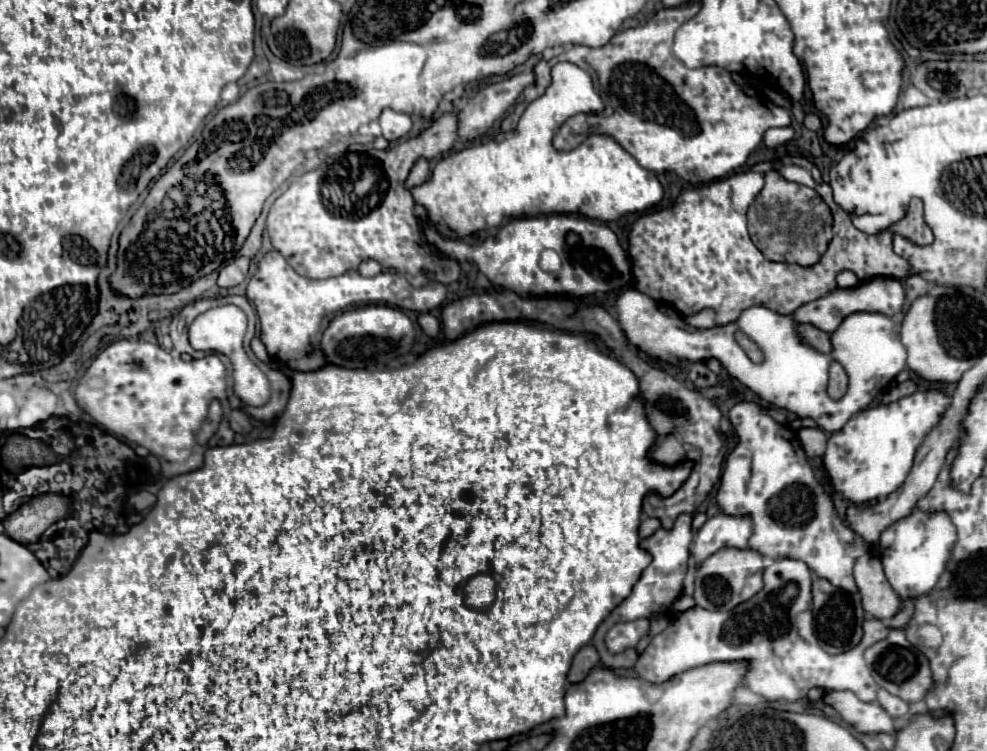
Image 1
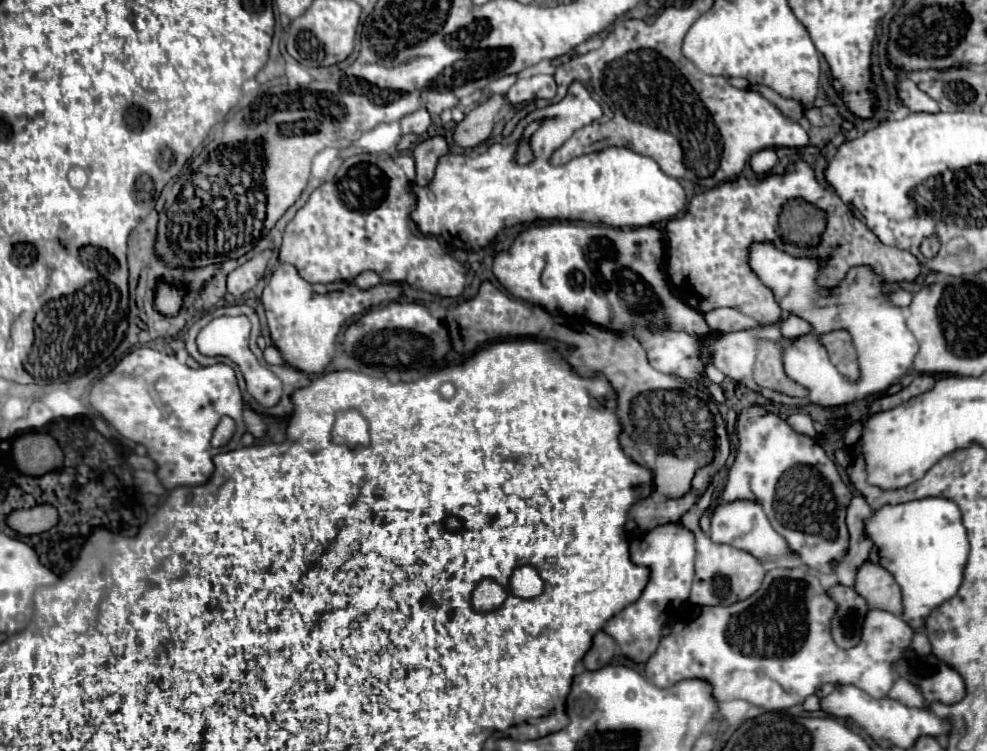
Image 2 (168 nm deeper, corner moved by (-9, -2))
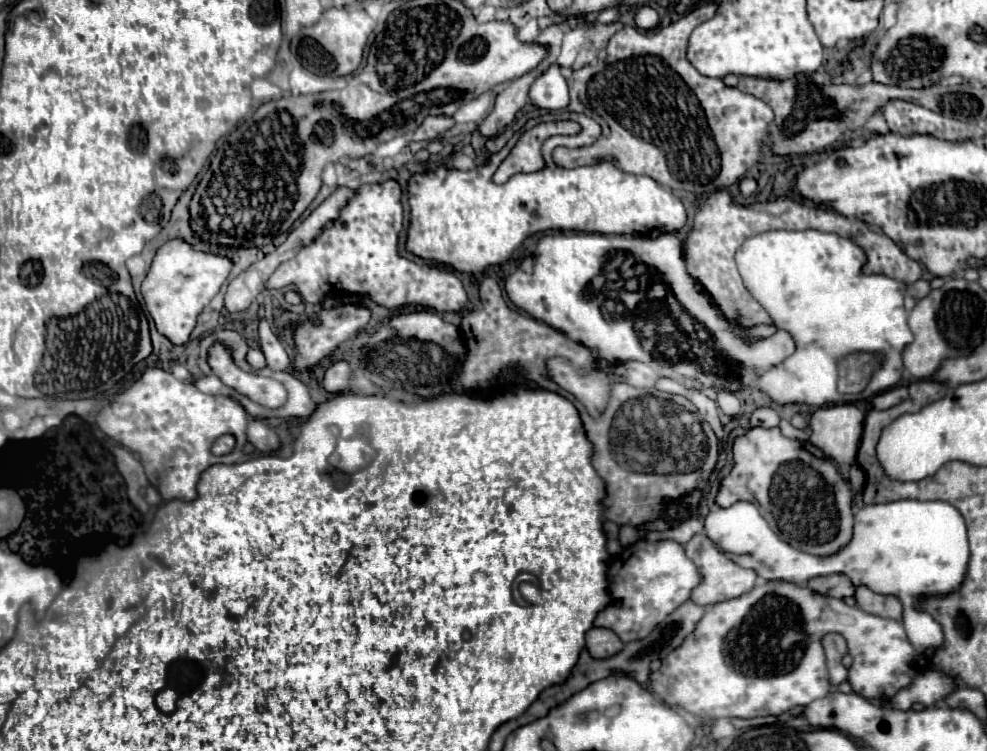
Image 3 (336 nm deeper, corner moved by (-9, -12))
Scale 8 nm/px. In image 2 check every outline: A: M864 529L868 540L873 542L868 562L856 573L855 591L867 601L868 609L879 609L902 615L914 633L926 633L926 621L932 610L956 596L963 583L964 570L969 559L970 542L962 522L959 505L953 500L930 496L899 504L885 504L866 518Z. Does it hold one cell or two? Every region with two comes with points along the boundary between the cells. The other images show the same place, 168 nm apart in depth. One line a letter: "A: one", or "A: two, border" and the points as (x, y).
A: two, border (868, 561), (881, 565), (894, 578), (901, 592), (902, 614)

